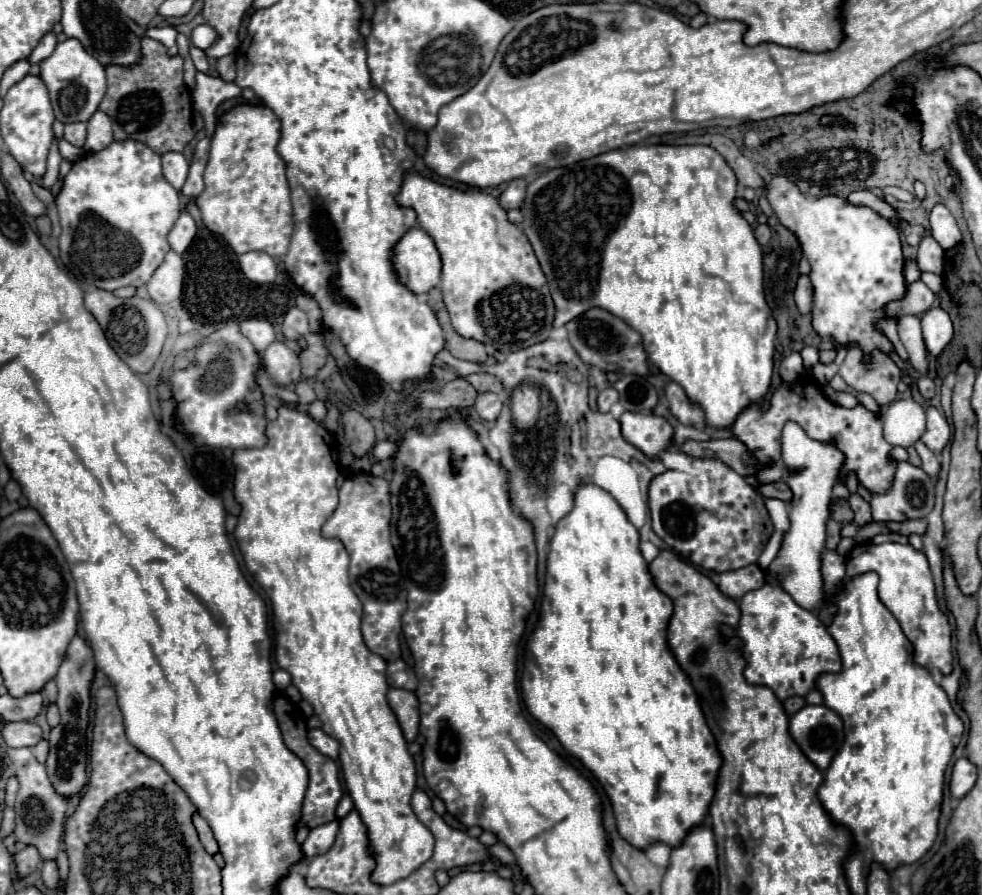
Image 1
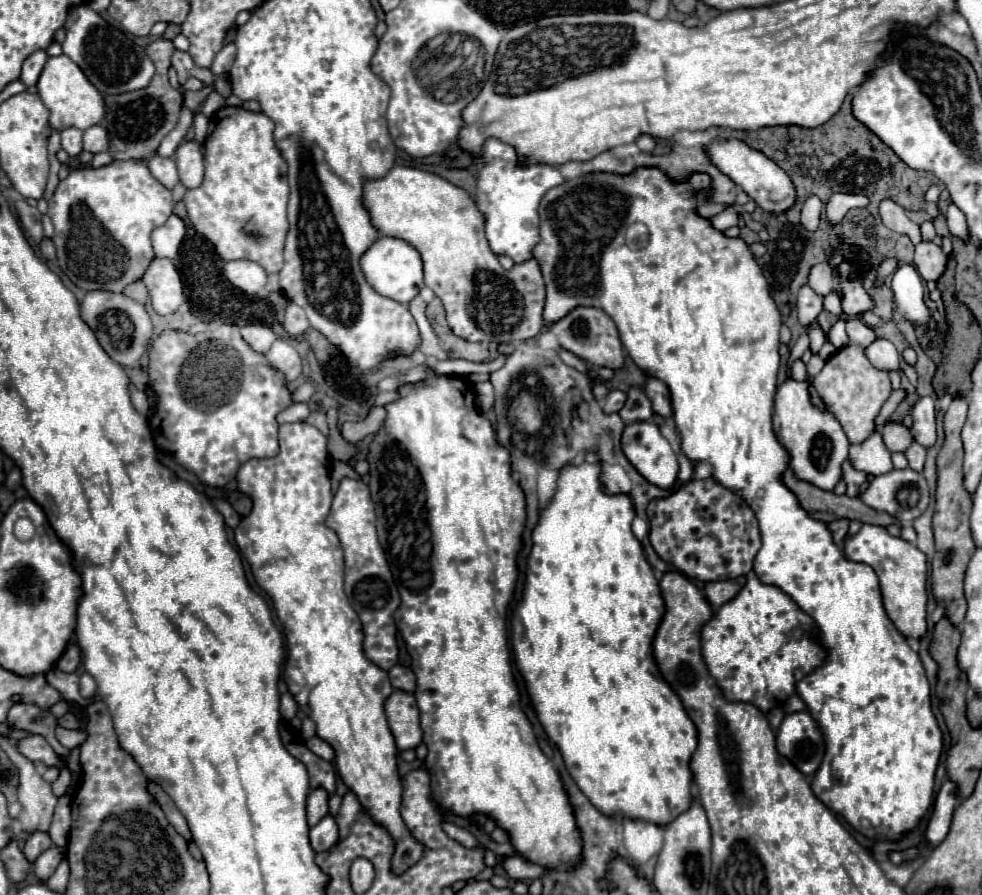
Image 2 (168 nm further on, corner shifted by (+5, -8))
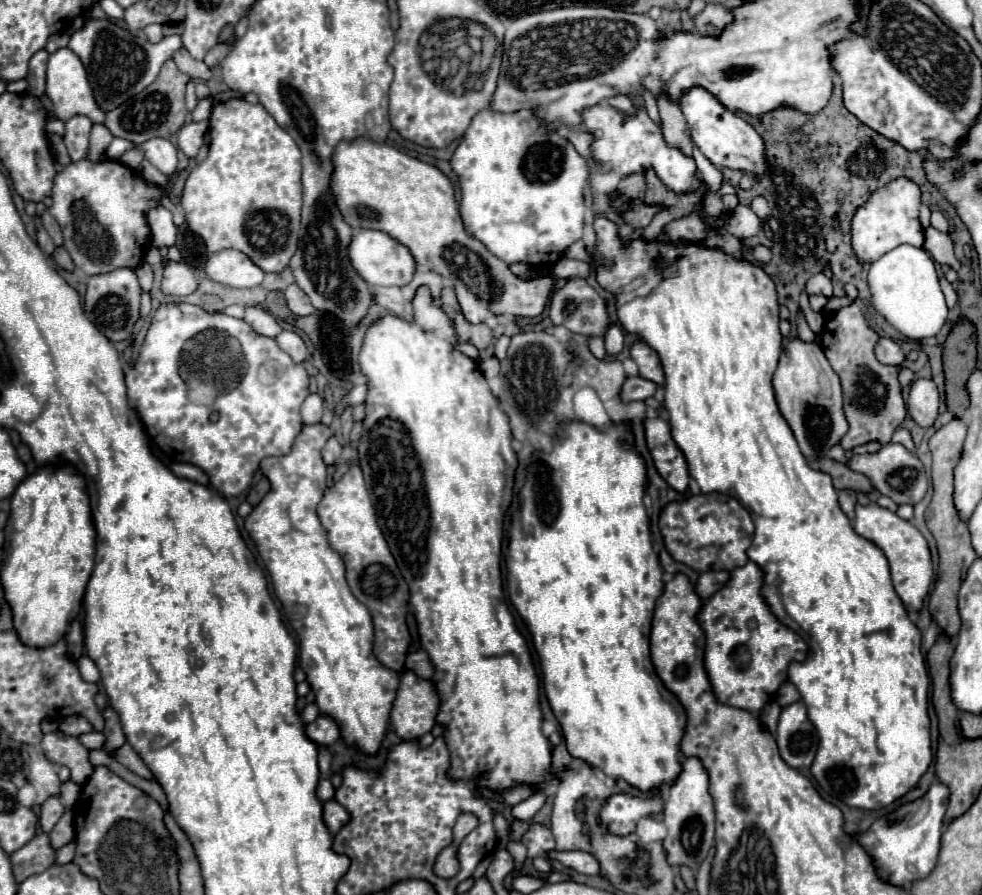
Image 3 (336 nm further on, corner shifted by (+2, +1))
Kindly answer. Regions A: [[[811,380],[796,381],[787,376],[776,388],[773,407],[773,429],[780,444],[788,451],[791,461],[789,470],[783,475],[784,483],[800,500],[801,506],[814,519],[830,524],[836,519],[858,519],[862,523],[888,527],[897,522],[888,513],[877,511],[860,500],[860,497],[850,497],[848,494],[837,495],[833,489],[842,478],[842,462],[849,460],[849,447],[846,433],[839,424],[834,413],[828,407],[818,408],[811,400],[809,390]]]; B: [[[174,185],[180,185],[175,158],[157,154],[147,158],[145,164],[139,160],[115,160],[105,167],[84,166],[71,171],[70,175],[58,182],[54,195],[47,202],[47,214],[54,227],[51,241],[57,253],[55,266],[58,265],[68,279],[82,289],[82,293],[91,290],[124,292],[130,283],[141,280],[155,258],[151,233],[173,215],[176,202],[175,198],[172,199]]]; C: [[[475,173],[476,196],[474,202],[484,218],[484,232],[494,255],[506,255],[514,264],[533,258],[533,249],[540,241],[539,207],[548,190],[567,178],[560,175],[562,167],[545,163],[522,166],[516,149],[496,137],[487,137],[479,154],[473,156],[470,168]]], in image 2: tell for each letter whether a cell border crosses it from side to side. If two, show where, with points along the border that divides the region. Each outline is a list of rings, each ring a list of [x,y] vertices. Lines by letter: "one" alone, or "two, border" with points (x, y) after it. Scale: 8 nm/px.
A: two, border (789, 468), (799, 478), (832, 491)
B: two, border (145, 164), (149, 172), (157, 180), (173, 191)
C: one

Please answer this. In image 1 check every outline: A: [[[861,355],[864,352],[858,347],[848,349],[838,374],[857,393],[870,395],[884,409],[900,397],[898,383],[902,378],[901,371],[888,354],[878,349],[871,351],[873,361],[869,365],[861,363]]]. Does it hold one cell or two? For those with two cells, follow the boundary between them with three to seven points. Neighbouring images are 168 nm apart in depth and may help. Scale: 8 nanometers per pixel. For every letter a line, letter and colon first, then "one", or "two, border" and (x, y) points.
A: one

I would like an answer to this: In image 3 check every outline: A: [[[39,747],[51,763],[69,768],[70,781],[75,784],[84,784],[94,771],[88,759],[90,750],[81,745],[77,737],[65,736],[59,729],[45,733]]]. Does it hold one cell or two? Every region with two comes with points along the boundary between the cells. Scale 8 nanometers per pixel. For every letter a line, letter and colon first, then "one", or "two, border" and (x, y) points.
A: one

